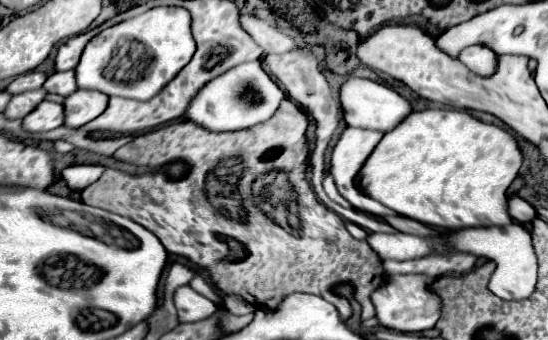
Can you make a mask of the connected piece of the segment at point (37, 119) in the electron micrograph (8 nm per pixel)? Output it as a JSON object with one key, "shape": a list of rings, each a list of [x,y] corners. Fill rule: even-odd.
{"shape":[[[41,101],[39,107],[35,107],[25,119],[23,119],[23,129],[29,133],[41,133],[41,131],[51,131],[63,125],[65,113],[63,105],[51,103],[51,101]]]}

